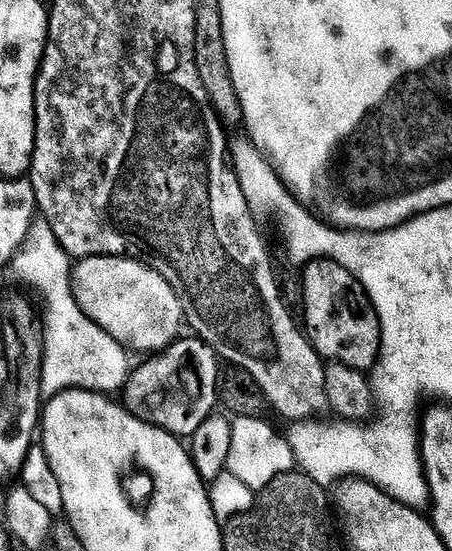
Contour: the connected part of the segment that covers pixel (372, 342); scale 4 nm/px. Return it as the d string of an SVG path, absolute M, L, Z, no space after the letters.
M327 258L311 259L301 272L303 272L303 317L301 315L301 323L305 328L305 335L309 343L311 339L312 345L315 346L316 353L314 352L314 354L316 356L324 355L324 360L332 363L343 363L354 371L370 372L374 368L375 360L379 357L380 336L376 324L370 318L367 320L363 316L362 309L359 308L359 299L355 296L357 282L354 276L350 275L341 264Z

